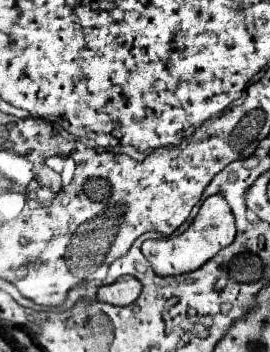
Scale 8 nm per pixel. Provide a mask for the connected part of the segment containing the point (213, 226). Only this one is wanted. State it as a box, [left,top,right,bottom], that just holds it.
[142,195,236,275]

